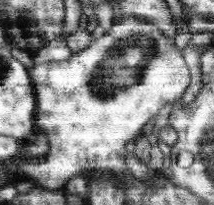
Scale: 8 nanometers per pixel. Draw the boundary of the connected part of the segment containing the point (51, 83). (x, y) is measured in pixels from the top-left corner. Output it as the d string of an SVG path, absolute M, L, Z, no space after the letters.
M126 16L114 24L112 29L91 42L91 45L82 52L73 53L73 56L65 62L51 62L45 64L34 65L31 69L32 83L34 84L35 98L36 98L36 110L35 110L35 131L34 134L40 133L47 136L47 142L49 144L49 151L47 152L47 158L43 164L39 164L35 170L35 174L31 172L29 179L31 179L35 186L42 187L43 189L67 189L71 178L76 176L82 176L87 172L95 172L99 168L107 168L107 172L114 172L115 176L125 176L127 172L127 152L125 152L125 146L135 141L135 138L141 134L141 130L151 118L155 118L161 108L167 104L167 102L174 102L179 100L187 90L189 83L191 82L191 76L189 75L189 69L185 64L184 57L181 56L181 52L171 44L169 38L161 36L159 27L151 22L145 20L145 18L139 18L135 16Z

